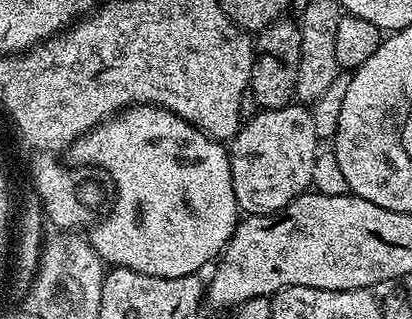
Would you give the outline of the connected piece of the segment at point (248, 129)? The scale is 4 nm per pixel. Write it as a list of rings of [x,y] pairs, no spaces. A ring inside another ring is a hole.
[[[293,102],[291,104],[288,104],[286,107],[263,109],[257,111],[257,113],[253,117],[249,117],[241,125],[239,131],[233,136],[228,148],[229,156],[231,158],[231,178],[234,182],[234,194],[236,205],[245,215],[261,216],[264,213],[277,212],[280,209],[284,209],[286,205],[290,203],[290,201],[300,196],[301,193],[307,191],[311,187],[314,162],[316,161],[317,155],[320,150],[320,146],[318,146],[318,130],[316,128],[316,122],[311,112],[306,108],[309,107]]]

